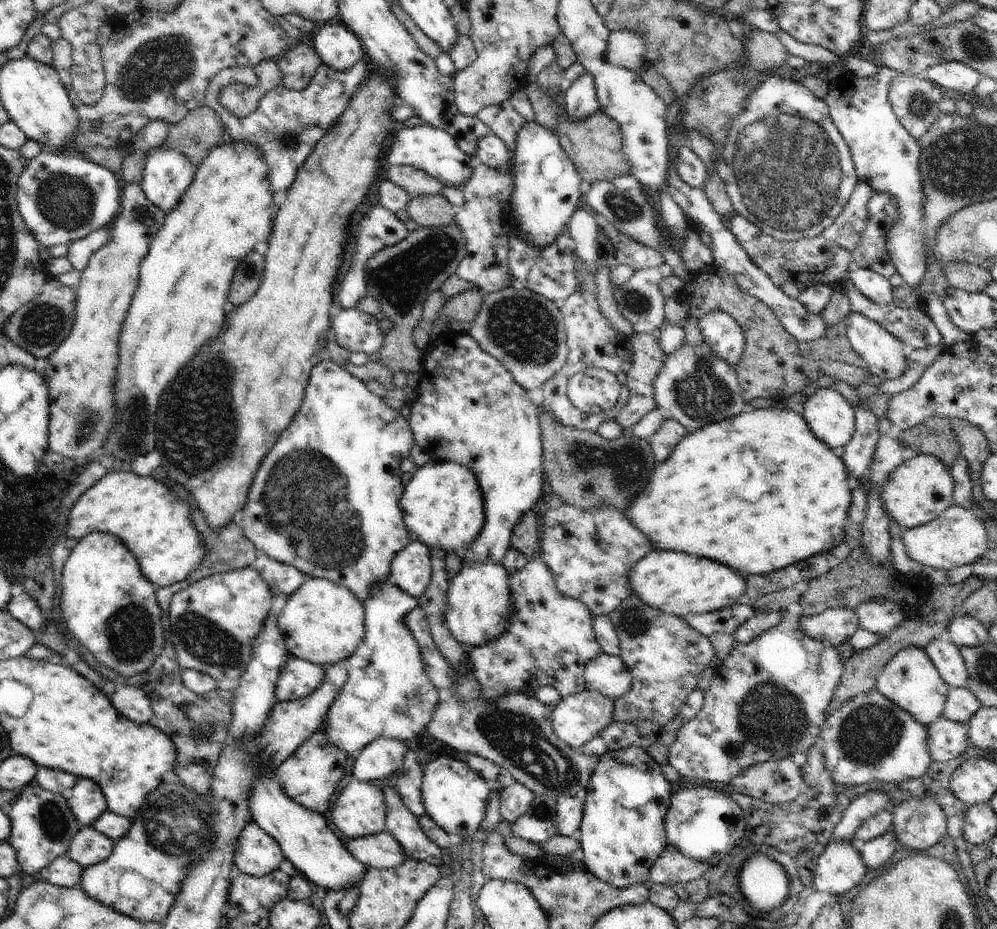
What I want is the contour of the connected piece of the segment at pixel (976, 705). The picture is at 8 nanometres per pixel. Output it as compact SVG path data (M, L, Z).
M949 687L943 715L953 721L967 723L981 707L981 702L966 687Z

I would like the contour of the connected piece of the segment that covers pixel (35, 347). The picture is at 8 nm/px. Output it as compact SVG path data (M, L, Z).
M49 279L41 293L28 304L19 308L4 327L5 337L20 348L33 354L35 358L48 358L69 335L75 321L77 291L65 286L58 279Z

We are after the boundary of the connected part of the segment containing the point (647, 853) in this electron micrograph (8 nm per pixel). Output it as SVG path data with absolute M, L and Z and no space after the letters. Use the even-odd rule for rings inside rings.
M629 746L599 757L584 788L585 805L577 833L584 868L613 887L648 884L649 870L669 847L665 816L673 793L668 782L645 748Z

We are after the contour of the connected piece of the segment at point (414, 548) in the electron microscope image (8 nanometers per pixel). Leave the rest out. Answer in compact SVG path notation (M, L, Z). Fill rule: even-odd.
M412 539L411 543L392 559L390 584L418 599L426 592L431 578L431 550Z

